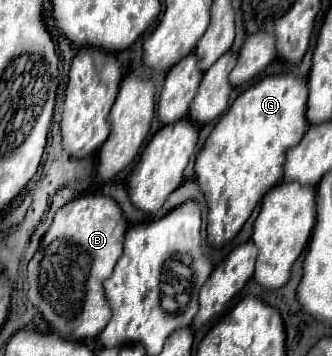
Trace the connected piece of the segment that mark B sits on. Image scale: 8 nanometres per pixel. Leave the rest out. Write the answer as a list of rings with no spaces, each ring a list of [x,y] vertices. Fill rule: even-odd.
[[[85,194],[57,210],[51,228],[29,262],[27,298],[63,340],[97,336],[111,320],[103,282],[111,276],[123,252],[127,222],[119,204],[103,194]]]

